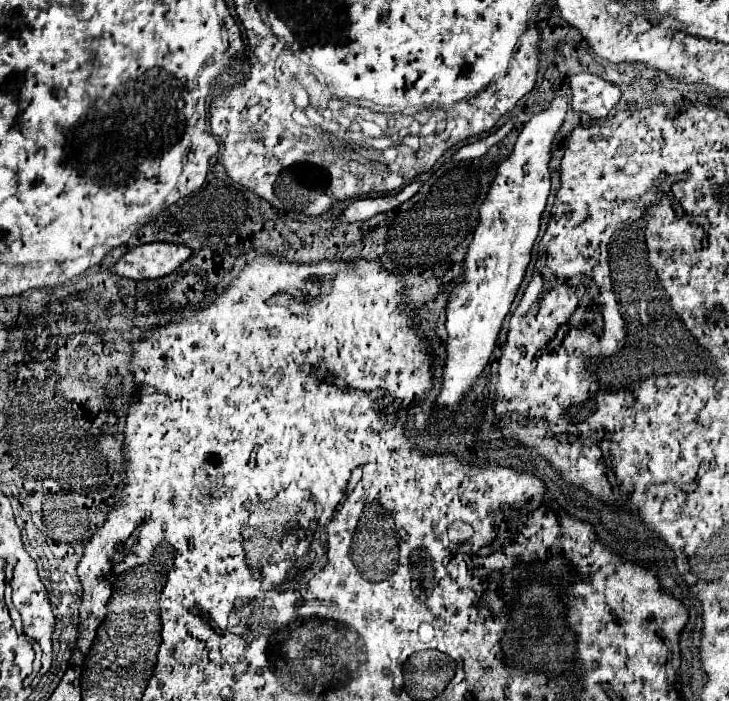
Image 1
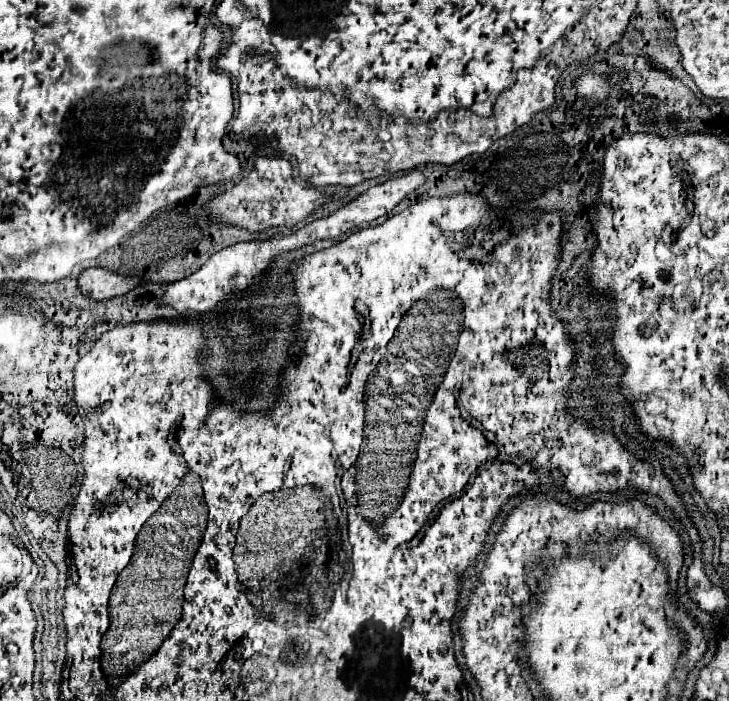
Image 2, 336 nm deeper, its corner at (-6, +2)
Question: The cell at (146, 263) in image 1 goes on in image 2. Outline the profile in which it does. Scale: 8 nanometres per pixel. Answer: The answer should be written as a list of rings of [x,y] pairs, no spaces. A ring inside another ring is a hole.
[[[94,267],[86,269],[78,277],[78,287],[84,297],[90,297],[94,301],[106,301],[118,295],[126,295],[134,287],[142,283],[140,277],[126,277],[112,273],[104,267]]]

